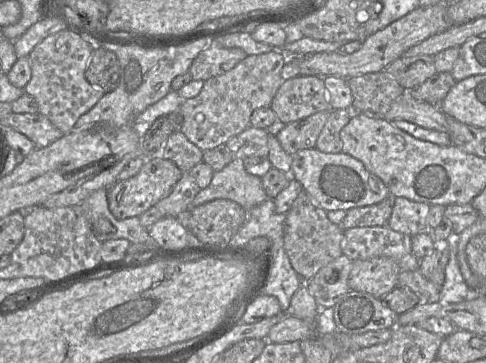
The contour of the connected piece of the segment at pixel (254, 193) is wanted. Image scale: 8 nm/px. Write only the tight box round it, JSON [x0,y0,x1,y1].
[192,156,268,210]

